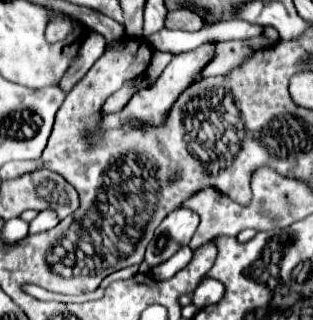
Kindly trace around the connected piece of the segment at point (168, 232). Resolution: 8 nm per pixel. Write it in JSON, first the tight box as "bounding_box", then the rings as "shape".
{"bounding_box":[145,208,199,268],"shape":[[[177,208],[157,226],[153,240],[147,246],[145,262],[149,268],[155,268],[169,260],[179,248],[187,246],[193,232],[199,226],[199,216],[193,210]]]}

